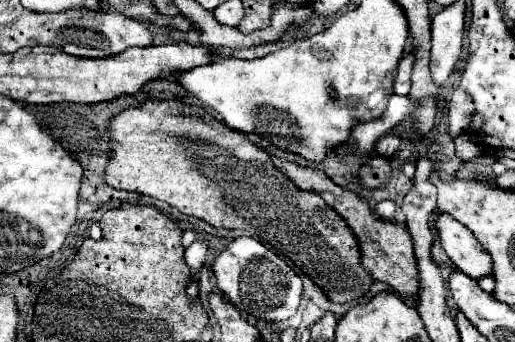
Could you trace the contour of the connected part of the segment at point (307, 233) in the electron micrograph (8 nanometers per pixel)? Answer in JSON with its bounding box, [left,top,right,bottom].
[104,100,372,302]

